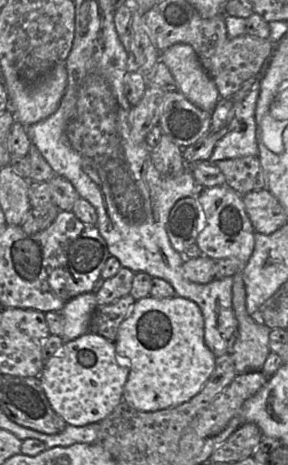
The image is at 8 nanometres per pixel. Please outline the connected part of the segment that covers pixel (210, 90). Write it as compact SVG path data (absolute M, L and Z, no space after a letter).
M177 43L159 54L175 79L178 90L199 109L212 113L220 99L218 89L189 44Z

